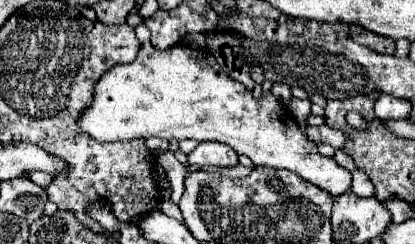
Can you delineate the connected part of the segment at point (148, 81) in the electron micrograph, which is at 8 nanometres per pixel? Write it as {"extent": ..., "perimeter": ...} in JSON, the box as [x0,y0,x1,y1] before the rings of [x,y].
{"extent":[78,41,352,197],"perimeter":[[[150,41],[142,43],[138,57],[132,63],[116,65],[106,71],[94,85],[92,103],[82,111],[78,119],[78,131],[88,133],[96,141],[134,141],[134,139],[196,139],[196,141],[220,141],[236,149],[238,155],[246,155],[254,165],[266,165],[272,169],[288,169],[302,179],[314,183],[316,187],[328,191],[332,197],[340,197],[350,191],[352,173],[336,163],[334,157],[324,157],[318,153],[318,147],[306,139],[298,129],[294,117],[286,107],[280,105],[272,93],[262,97],[252,97],[252,93],[232,79],[218,65],[216,57],[210,51],[194,51],[186,45],[174,45],[166,51],[156,49]]]}

